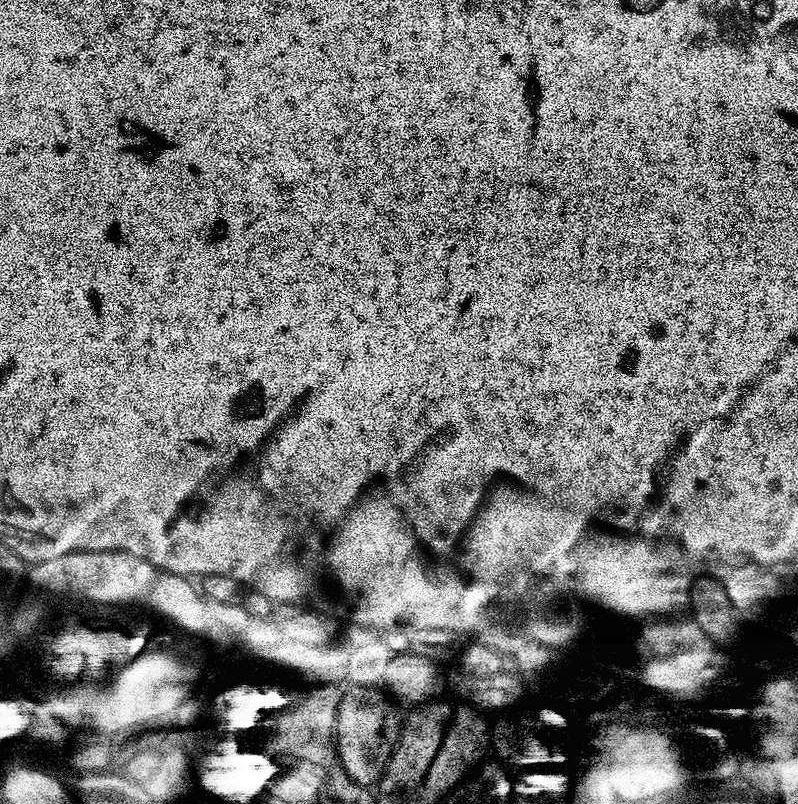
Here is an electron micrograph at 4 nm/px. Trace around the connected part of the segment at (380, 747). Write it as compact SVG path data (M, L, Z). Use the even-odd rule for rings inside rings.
M349 687L345 691L338 706L338 714L334 721L334 751L340 757L340 765L344 772L356 784L372 786L384 774L396 742L402 731L401 717L396 717L393 701L379 687ZM381 692L381 693L380 693Z

